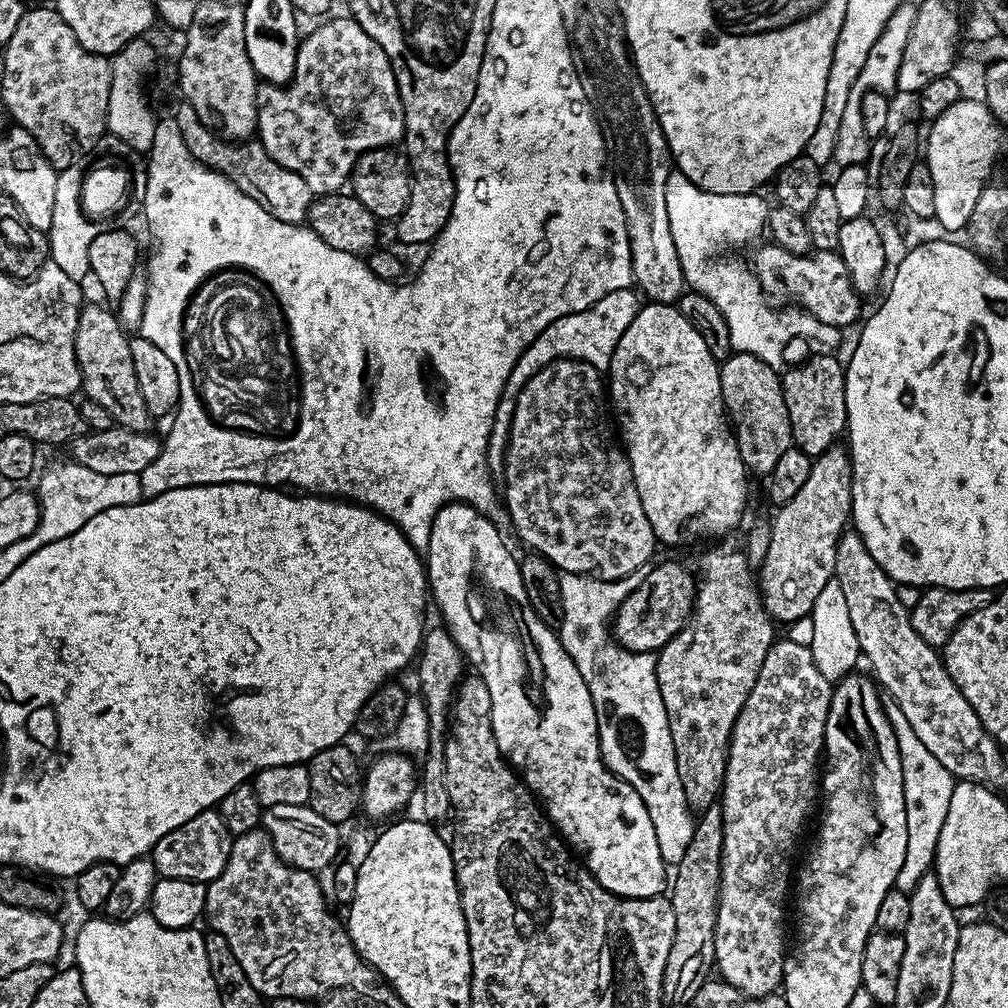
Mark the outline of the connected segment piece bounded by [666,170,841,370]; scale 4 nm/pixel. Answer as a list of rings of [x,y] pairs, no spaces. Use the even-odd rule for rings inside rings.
[[[678,170],[666,178],[666,214],[670,218],[670,234],[674,238],[674,246],[678,250],[680,265],[684,271],[687,287],[694,292],[701,292],[726,318],[726,326],[730,330],[730,342],[732,352],[745,352],[754,354],[754,358],[762,358],[774,369],[780,370],[785,367],[784,347],[795,336],[805,336],[808,340],[817,340],[820,344],[836,344],[840,340],[841,333],[834,326],[818,322],[799,306],[773,306],[766,299],[760,281],[756,279],[751,267],[743,268],[736,256],[724,256],[731,248],[740,248],[751,240],[756,240],[765,231],[768,222],[768,210],[770,204],[760,197],[760,194],[710,194],[699,188],[697,184],[691,184]]]

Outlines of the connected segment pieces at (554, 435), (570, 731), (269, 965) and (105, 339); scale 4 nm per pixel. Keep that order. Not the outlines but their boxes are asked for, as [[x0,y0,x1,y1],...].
[[502,360,658,580],[426,502,666,898],[204,830,373,1001],[74,302,154,432]]

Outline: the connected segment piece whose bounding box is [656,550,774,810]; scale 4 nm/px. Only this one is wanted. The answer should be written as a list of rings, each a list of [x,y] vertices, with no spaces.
[[[743,551],[708,552],[700,560],[700,572],[702,579],[696,590],[696,601],[692,603],[691,616],[682,630],[678,630],[678,634],[674,634],[674,638],[670,638],[670,642],[666,642],[666,646],[656,656],[658,690],[662,694],[662,706],[666,706],[666,718],[670,722],[678,778],[682,778],[686,802],[693,810],[709,808],[717,803],[721,795],[734,722],[738,714],[742,714],[742,706],[746,706],[746,698],[750,698],[750,690],[754,690],[758,670],[762,670],[762,662],[766,662],[766,654],[774,643],[774,621],[764,609],[757,577]]]

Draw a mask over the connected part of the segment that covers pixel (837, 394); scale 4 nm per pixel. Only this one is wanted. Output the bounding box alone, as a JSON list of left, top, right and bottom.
[782,356,848,458]

